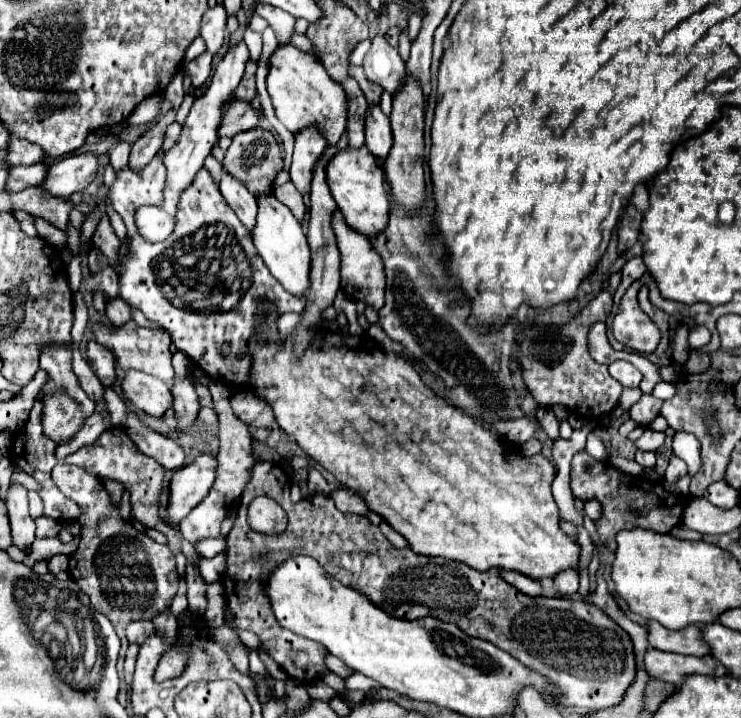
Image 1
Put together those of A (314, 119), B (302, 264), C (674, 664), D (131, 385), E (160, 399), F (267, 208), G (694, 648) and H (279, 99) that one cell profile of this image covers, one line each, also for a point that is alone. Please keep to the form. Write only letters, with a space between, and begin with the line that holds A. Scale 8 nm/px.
A H
B F
C
D E
G

